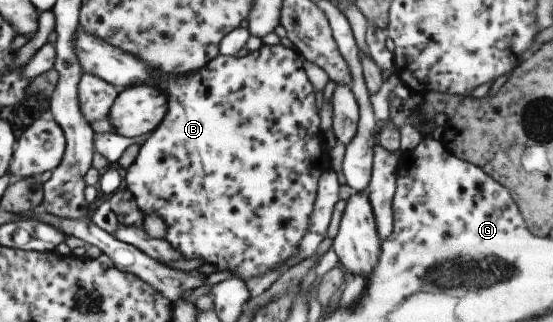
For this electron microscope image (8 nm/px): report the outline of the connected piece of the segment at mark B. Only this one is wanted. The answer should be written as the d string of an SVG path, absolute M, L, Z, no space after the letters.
M81 27L75 33L75 51L77 51L77 59L84 73L95 75L103 81L107 81L109 85L120 88L123 85L147 84L149 81L153 86L163 89L167 93L167 115L159 127L154 129L151 136L140 147L135 161L122 174L125 178L125 185L135 197L137 205L144 213L155 213L165 221L167 227L167 235L165 240L169 241L169 245L173 249L177 249L181 253L183 259L197 259L204 261L209 265L214 265L218 271L230 271L233 276L241 278L244 282L251 277L262 276L267 270L273 269L279 263L285 263L289 257L297 255L299 241L309 231L310 217L314 210L316 197L318 194L318 181L322 173L328 168L328 154L323 151L324 137L320 126L320 110L317 109L316 91L311 85L311 81L305 73L304 62L301 55L295 48L287 48L282 44L266 46L263 44L259 49L247 52L244 57L235 57L219 54L214 57L206 66L199 68L197 73L193 73L191 77L169 77L167 81L153 81L153 73L162 74L151 69L147 63L143 63L141 59L133 57L130 53L121 51L121 48L113 47L110 43L105 42L95 35L83 31Z

